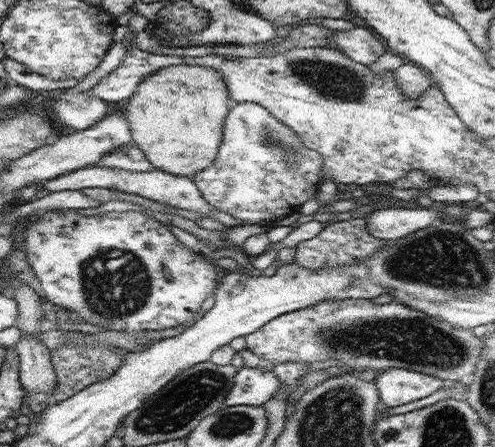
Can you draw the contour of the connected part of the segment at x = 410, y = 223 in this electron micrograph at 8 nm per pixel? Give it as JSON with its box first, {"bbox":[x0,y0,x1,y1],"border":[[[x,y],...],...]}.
{"bbox":[366,208,442,240],"border":[[[386,208],[368,214],[366,229],[376,239],[395,240],[424,229],[442,217],[442,212],[429,208]]]}

